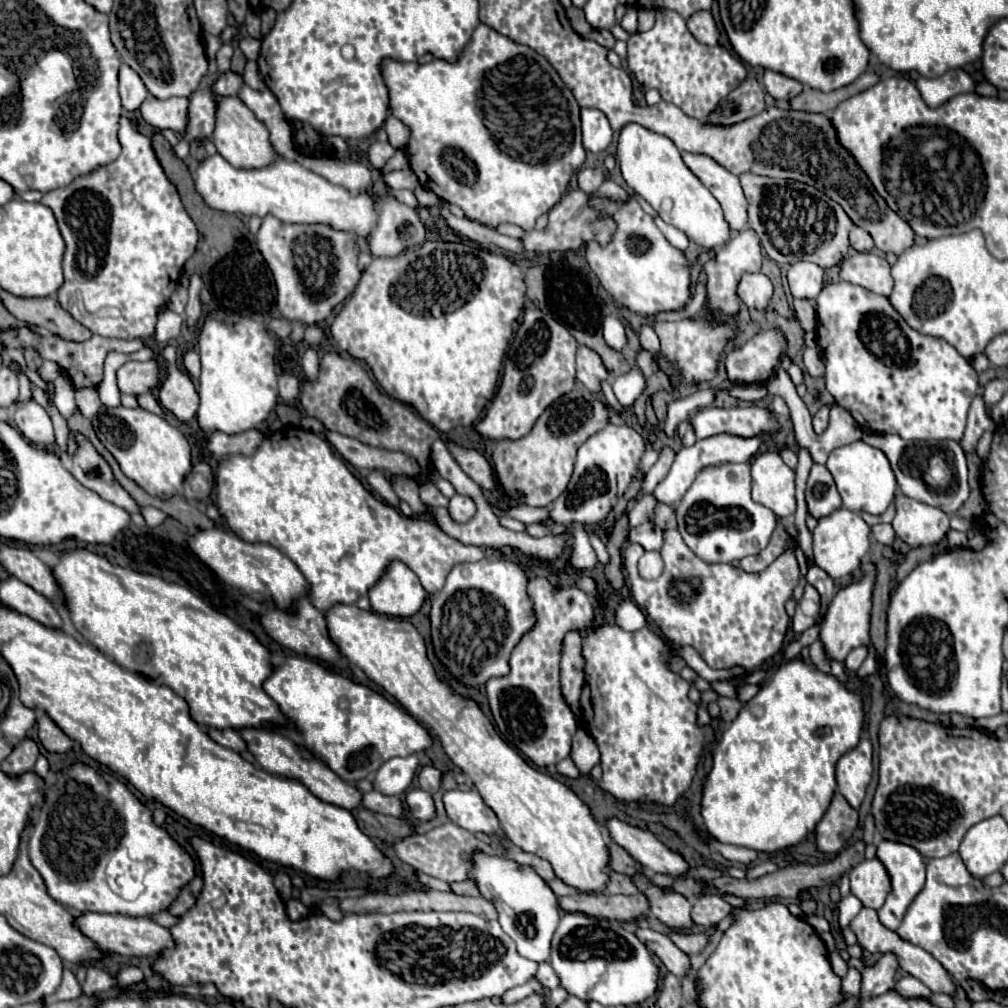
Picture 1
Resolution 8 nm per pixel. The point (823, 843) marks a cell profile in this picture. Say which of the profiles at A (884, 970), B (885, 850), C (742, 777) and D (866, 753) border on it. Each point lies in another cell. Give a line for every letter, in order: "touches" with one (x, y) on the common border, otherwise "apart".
A: apart
B: apart
C: touches (824, 811)
D: touches (846, 800)

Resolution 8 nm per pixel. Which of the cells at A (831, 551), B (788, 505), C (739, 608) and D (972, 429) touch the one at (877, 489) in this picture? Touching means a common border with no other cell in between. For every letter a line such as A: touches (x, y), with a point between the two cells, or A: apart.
A: touches (850, 510)
B: apart
C: apart
D: apart

